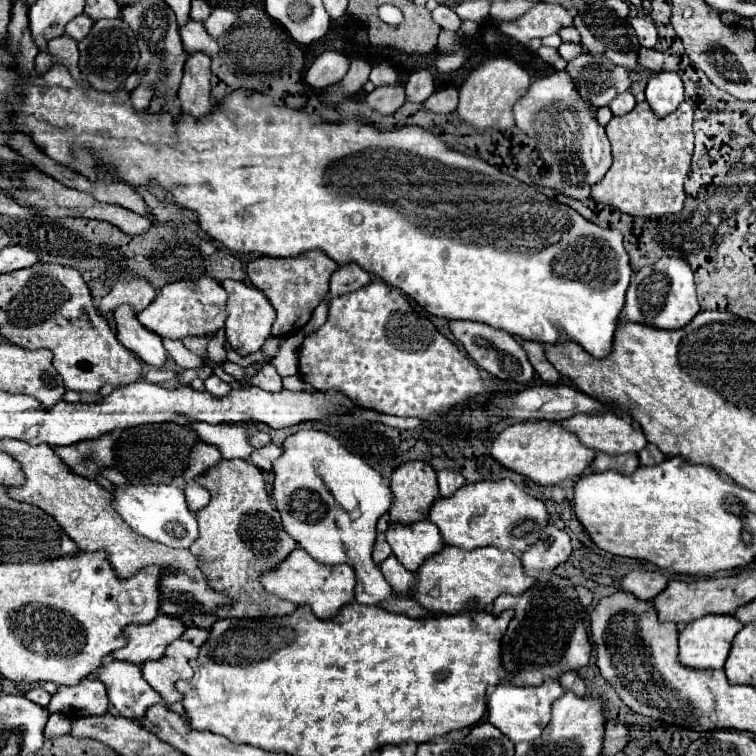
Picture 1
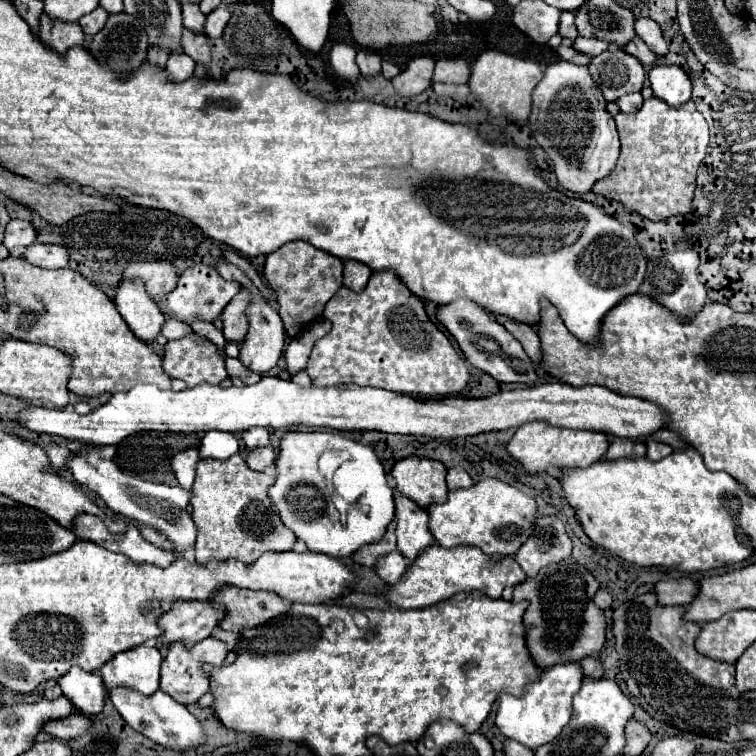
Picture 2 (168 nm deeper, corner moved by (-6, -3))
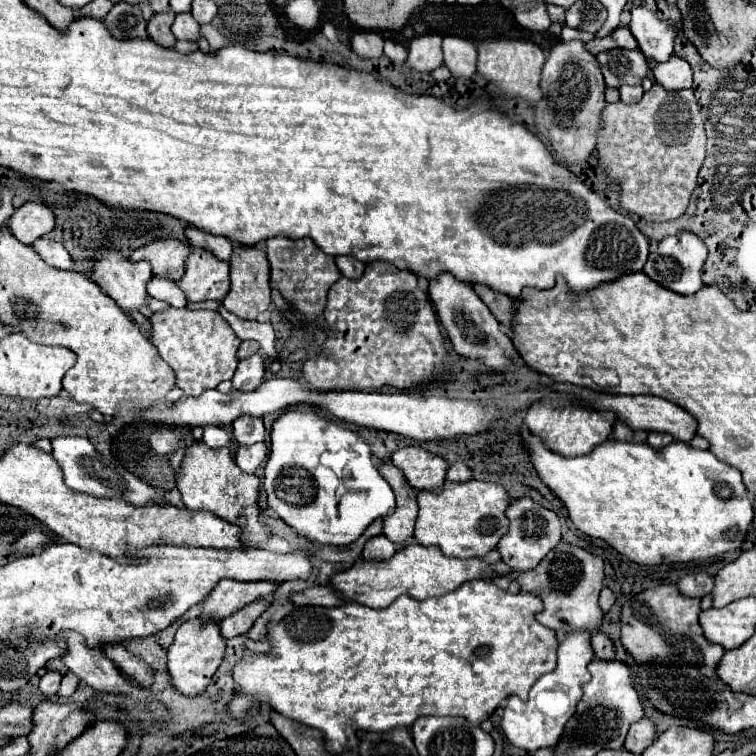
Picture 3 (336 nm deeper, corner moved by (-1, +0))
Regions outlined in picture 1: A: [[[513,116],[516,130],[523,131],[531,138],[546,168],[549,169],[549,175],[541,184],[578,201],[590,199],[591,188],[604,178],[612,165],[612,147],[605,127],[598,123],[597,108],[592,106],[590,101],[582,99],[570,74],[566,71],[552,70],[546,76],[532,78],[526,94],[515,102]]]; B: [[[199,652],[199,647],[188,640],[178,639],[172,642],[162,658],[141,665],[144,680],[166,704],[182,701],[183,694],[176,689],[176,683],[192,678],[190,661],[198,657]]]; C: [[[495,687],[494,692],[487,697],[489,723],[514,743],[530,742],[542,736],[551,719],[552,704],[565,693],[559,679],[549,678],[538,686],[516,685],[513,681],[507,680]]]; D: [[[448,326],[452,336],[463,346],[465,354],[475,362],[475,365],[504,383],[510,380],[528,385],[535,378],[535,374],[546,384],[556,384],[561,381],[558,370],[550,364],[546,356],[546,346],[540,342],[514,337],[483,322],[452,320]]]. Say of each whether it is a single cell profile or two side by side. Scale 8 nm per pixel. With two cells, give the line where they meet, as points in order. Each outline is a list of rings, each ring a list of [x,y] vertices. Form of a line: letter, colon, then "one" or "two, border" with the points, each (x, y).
A: one
B: one
C: one
D: two, border (517, 337), (517, 341), (524, 350), (527, 360), (536, 373)

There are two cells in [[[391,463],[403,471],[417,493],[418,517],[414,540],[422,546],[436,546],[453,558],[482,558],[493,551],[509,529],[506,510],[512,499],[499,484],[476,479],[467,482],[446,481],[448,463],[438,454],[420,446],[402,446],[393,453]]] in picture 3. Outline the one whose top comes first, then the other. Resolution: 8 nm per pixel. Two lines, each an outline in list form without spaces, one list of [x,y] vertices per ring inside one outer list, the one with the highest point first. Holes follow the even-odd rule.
[[[402,446],[393,453],[390,461],[403,471],[405,479],[415,490],[441,492],[448,463],[438,454],[420,446]]]
[[[476,479],[467,482],[445,481],[441,492],[420,490],[417,493],[418,517],[414,540],[422,546],[436,546],[453,558],[482,558],[493,551],[509,529],[506,510],[512,499],[499,484]]]

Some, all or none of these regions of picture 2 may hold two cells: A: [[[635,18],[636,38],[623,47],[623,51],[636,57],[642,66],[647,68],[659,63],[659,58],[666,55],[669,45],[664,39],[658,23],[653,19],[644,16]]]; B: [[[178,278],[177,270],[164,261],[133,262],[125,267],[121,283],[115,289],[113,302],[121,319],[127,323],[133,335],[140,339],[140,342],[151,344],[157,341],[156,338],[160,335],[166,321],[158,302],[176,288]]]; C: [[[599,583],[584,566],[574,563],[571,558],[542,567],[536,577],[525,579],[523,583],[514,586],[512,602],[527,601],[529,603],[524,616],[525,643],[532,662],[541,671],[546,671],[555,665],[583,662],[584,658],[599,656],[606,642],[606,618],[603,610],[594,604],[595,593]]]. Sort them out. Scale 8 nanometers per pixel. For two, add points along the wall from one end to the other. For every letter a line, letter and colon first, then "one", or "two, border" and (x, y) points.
A: two, border (636, 36), (648, 47), (658, 58)
B: two, border (122, 280), (137, 279), (147, 293), (157, 302)
C: one

